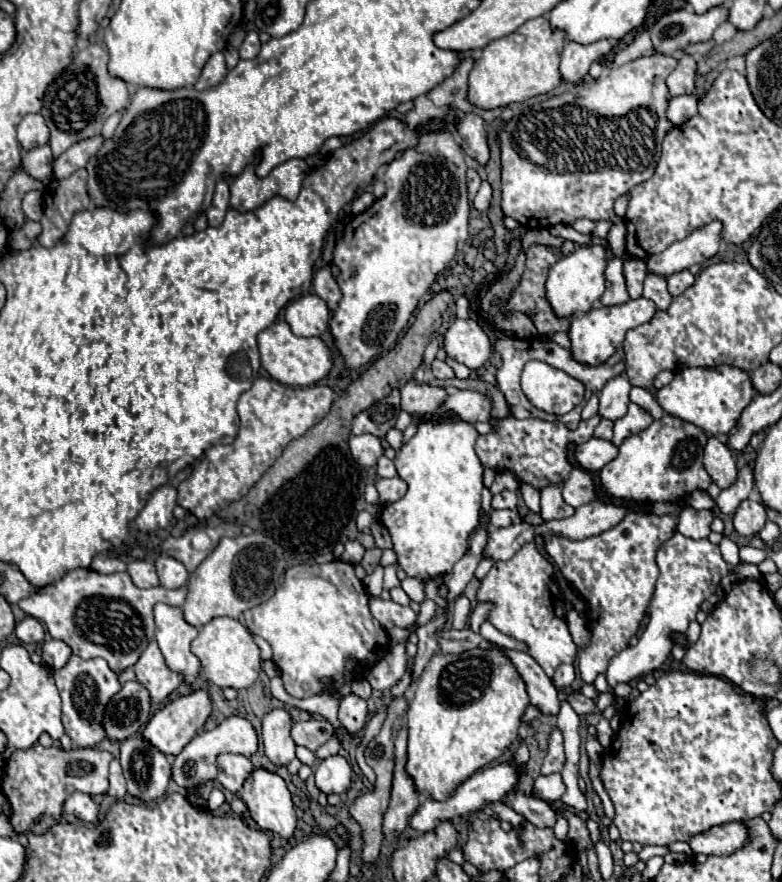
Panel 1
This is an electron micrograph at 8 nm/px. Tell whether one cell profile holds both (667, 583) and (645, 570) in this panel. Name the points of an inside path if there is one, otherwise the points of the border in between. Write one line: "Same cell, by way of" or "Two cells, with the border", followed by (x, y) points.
Two cells, with the border (647, 617), (654, 588), (660, 575), (656, 560), (657, 553), (661, 545), (668, 541), (676, 530)

